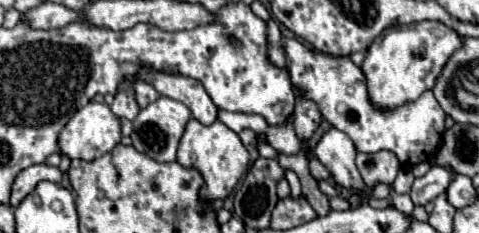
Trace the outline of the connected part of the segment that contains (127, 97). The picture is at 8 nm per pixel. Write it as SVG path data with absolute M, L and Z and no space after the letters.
M121 82L121 90L117 90L117 94L115 94L111 110L119 118L127 118L127 120L133 120L139 114L139 106L135 102L133 86L129 86L129 82Z

